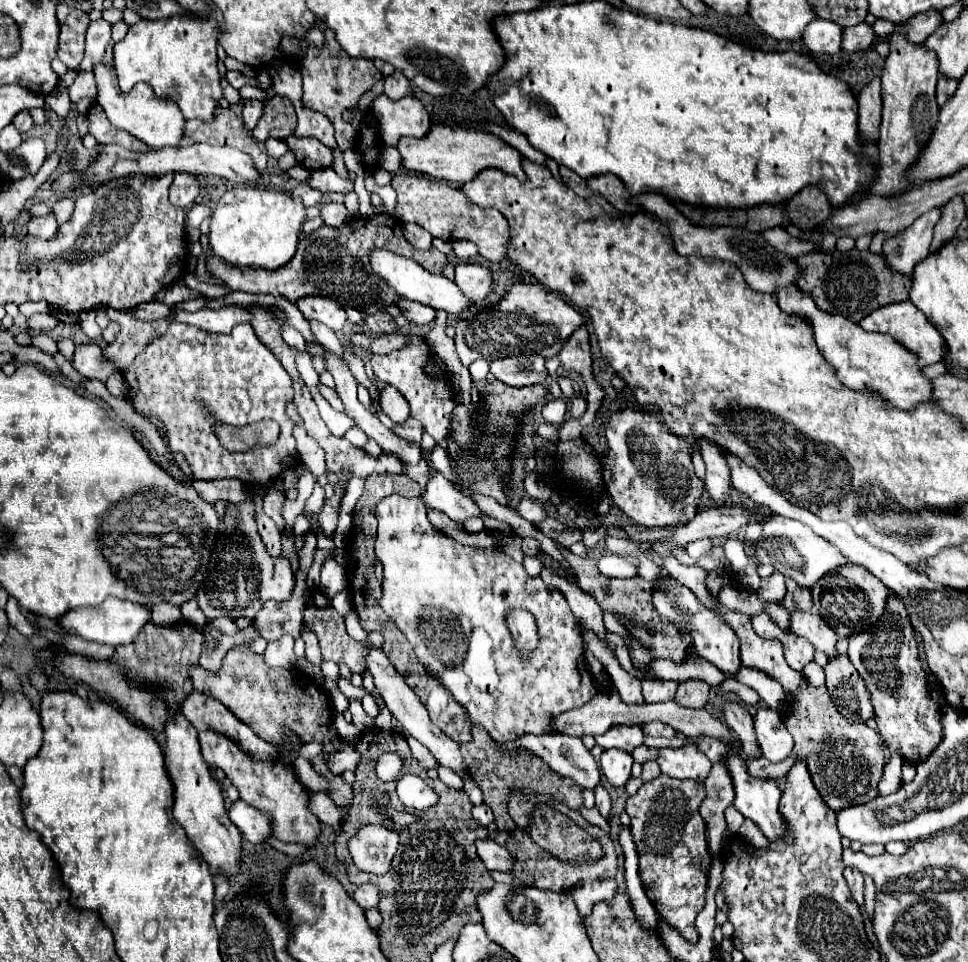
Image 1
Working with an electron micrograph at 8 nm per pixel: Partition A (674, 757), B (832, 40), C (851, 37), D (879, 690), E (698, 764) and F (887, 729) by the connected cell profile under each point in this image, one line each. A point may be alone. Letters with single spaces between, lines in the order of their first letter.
A E
B
C
D F

